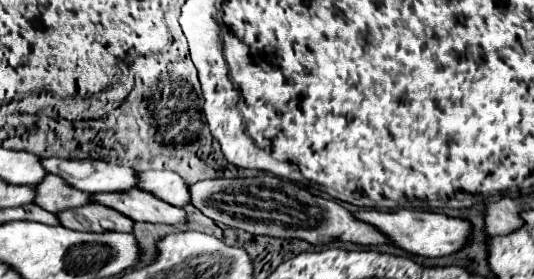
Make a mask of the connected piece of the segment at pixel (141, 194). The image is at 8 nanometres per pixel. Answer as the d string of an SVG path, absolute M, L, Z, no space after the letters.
M128 190L128 192L108 192L94 194L98 204L110 206L136 222L158 222L158 224L186 224L188 214L180 206L168 206L160 202L154 194L146 194L144 190Z

